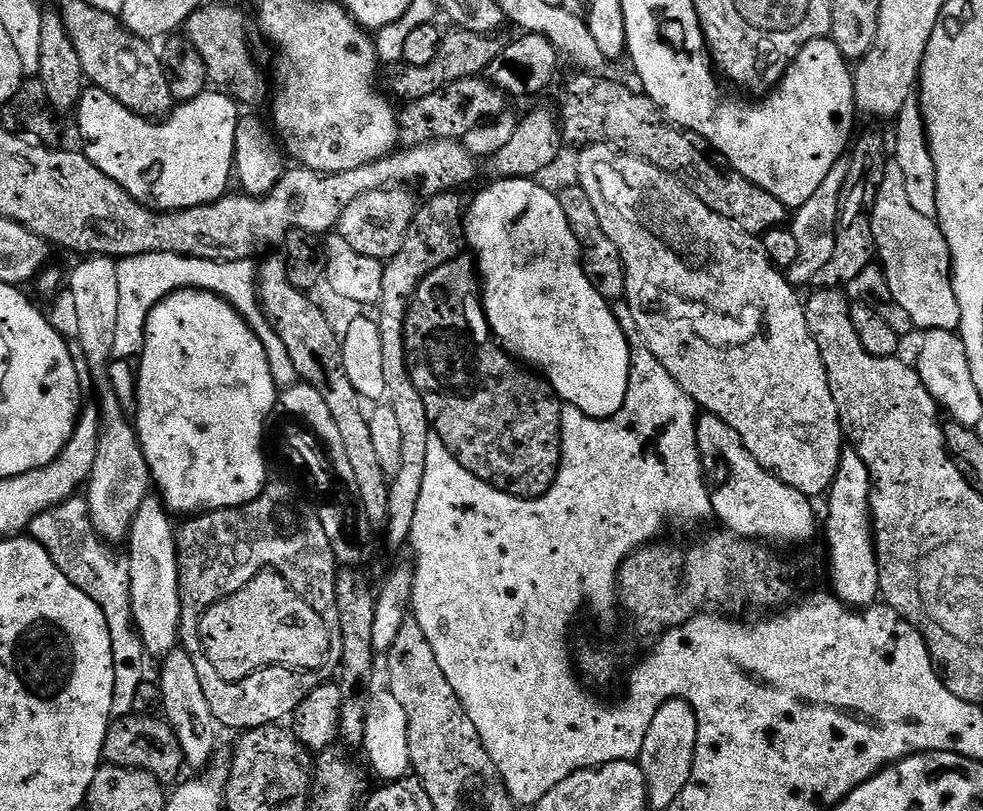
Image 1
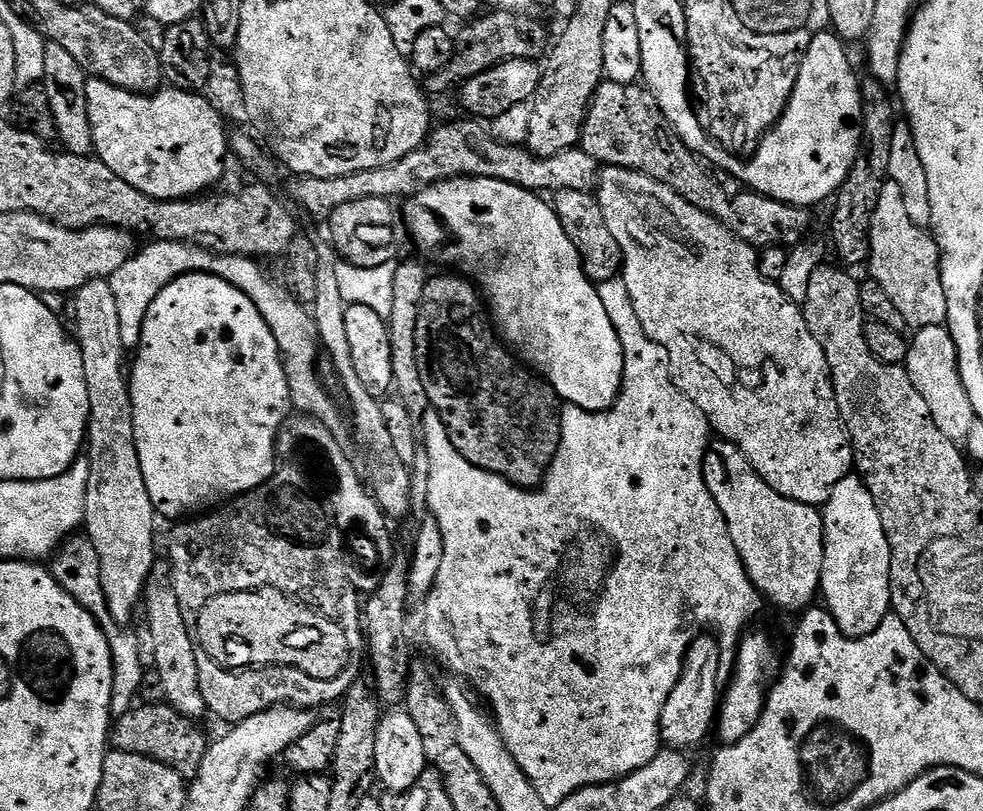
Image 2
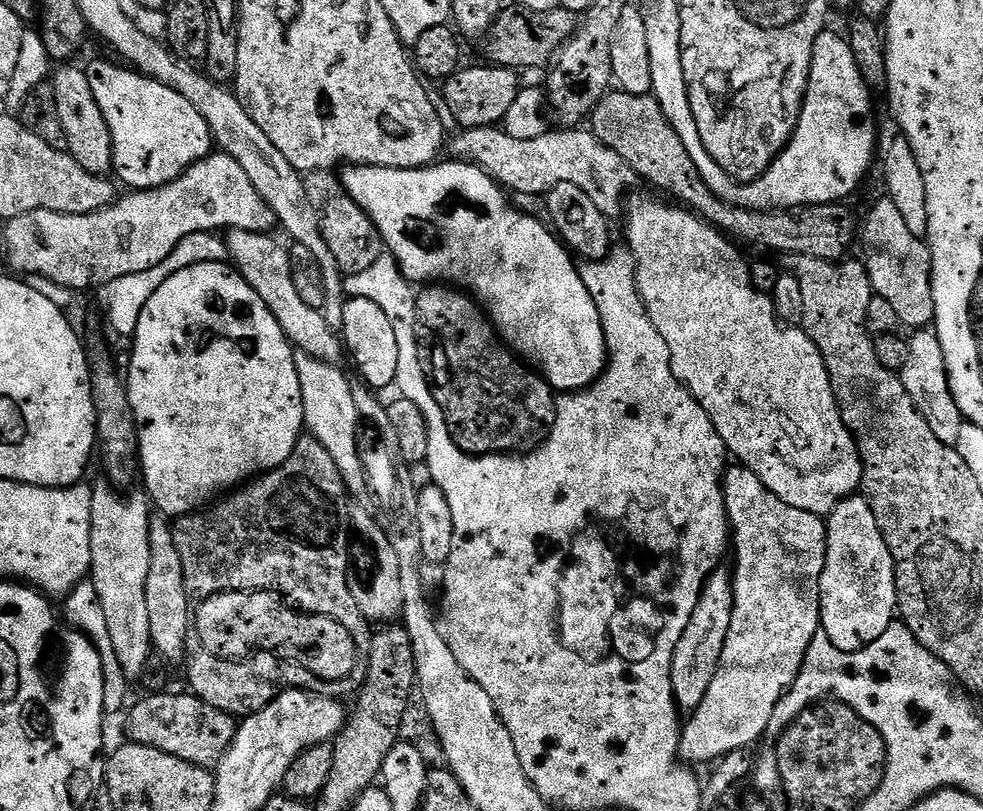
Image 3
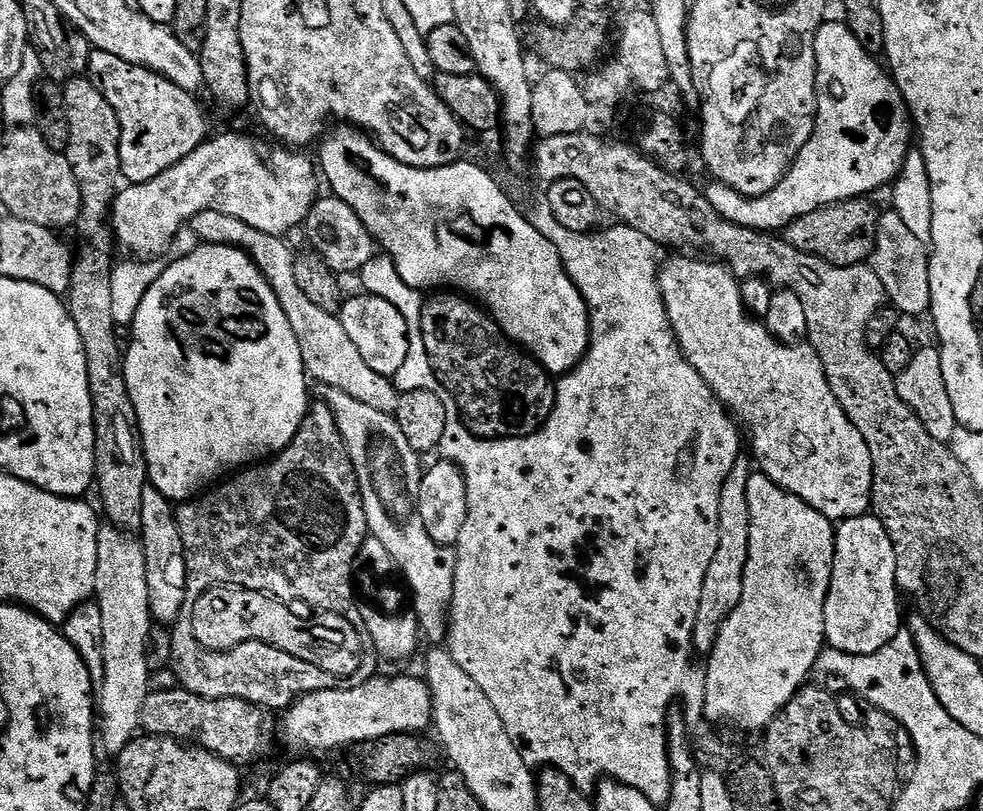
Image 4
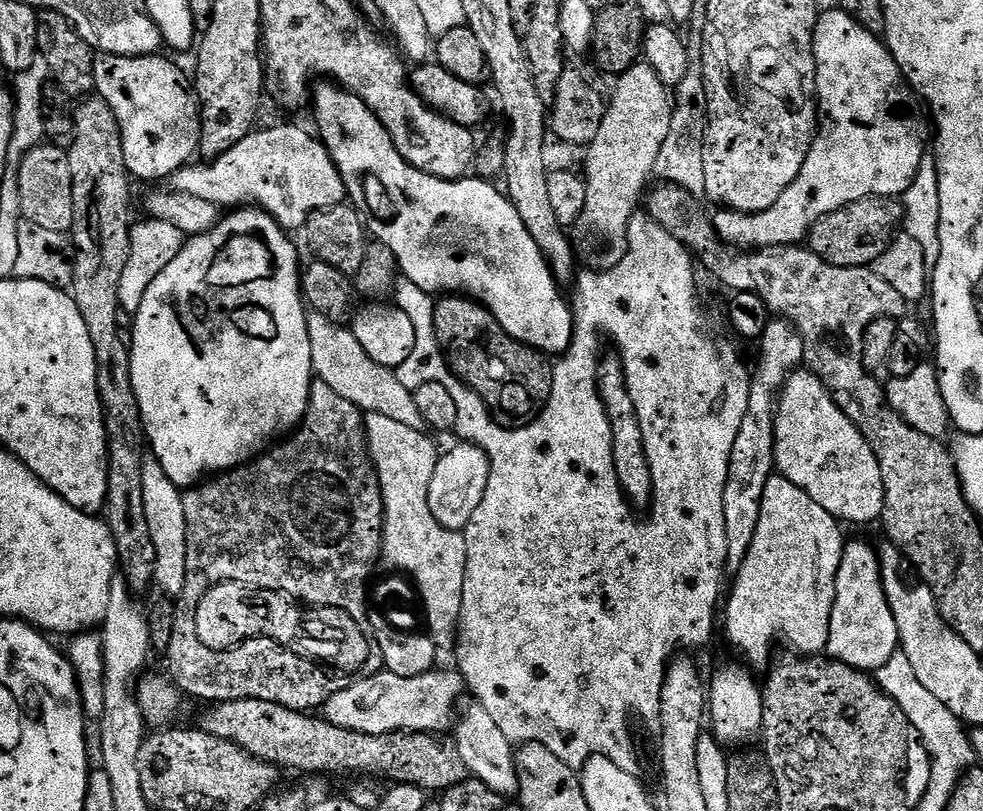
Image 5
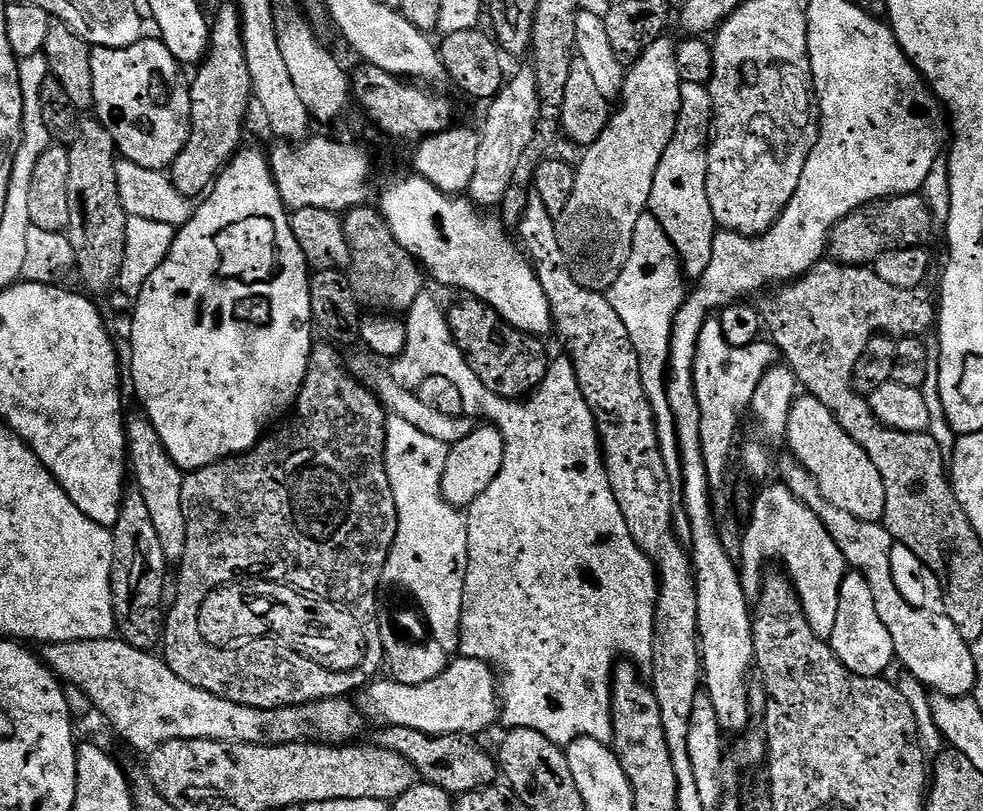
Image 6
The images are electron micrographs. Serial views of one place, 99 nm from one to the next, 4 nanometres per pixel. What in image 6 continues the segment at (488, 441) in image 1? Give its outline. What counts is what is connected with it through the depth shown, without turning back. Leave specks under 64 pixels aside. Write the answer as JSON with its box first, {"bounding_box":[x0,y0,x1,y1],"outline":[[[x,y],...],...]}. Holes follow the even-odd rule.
{"bounding_box":[446,298,550,398],"outline":[[[464,298],[461,304],[452,309],[449,307],[446,315],[460,353],[487,388],[512,398],[519,397],[520,391],[528,394],[539,388],[550,363],[550,355],[544,349],[545,341],[541,337],[510,326],[489,304],[475,298]]]}

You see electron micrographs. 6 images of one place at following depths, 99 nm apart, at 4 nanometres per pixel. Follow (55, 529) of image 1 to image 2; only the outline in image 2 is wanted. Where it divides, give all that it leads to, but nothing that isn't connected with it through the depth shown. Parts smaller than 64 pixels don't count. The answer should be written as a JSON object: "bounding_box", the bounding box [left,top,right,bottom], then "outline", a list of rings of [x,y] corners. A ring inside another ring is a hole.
{"bounding_box":[50,538,146,718],"outline":[[[69,538],[60,545],[51,561],[53,564],[50,564],[50,571],[53,578],[66,590],[66,594],[73,596],[99,622],[101,630],[106,634],[112,655],[112,669],[114,670],[111,710],[113,717],[119,718],[126,715],[134,707],[140,694],[142,678],[146,671],[144,660],[140,657],[140,640],[134,633],[128,632],[132,630],[117,624],[106,606],[106,594],[100,585],[98,552],[94,550],[94,546],[87,538],[76,539]]]}

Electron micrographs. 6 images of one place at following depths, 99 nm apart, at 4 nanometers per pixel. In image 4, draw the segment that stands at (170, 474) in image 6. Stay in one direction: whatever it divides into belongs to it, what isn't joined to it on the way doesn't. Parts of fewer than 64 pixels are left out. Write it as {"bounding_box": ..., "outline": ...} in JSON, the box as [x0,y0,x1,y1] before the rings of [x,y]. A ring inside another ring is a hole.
{"bounding_box":[138,486,189,626],"outline":[[[151,486],[142,490],[142,526],[138,539],[146,554],[146,582],[152,619],[157,625],[171,626],[189,603],[188,571],[173,501],[167,500],[157,488]]]}

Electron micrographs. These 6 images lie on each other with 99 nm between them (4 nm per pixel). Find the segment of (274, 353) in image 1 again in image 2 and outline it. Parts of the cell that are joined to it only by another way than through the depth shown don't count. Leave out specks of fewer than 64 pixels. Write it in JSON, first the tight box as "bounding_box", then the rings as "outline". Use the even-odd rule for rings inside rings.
{"bounding_box":[107,240,340,429],"outline":[[[158,240],[145,244],[148,245],[145,248],[143,245],[107,279],[110,290],[114,290],[114,299],[118,302],[118,323],[124,349],[139,348],[140,328],[144,324],[146,310],[150,310],[150,302],[154,302],[154,298],[158,298],[158,294],[162,294],[162,290],[166,290],[172,280],[186,276],[189,272],[208,272],[242,290],[242,294],[246,294],[246,298],[250,298],[250,302],[258,306],[258,314],[266,318],[266,326],[270,326],[280,347],[280,356],[284,359],[293,409],[321,420],[325,428],[339,429],[340,412],[336,409],[331,394],[320,385],[320,380],[316,377],[316,321],[306,311],[305,305],[285,294],[278,284],[276,286],[251,256],[223,256],[178,240]]]}

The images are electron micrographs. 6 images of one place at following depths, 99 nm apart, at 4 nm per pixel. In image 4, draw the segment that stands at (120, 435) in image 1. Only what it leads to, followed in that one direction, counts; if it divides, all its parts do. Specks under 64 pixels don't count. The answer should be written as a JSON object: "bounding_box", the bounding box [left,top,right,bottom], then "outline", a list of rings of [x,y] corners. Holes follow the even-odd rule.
{"bounding_box":[94,527,154,754],"outline":[[[101,527],[94,602],[102,610],[104,680],[98,685],[98,740],[111,754],[120,753],[141,731],[142,706],[150,691],[146,666],[147,638],[154,621],[146,582],[146,554],[135,535]]]}

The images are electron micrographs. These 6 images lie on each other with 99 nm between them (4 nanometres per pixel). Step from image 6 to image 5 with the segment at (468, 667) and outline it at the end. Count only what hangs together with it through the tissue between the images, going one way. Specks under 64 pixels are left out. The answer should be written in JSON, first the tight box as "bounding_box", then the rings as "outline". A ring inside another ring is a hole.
{"bounding_box":[322,670,466,734],"outline":[[[383,670],[373,677],[359,677],[353,679],[346,690],[339,690],[322,707],[323,719],[329,720],[334,726],[342,726],[342,730],[358,730],[362,734],[386,734],[387,732],[430,732],[444,734],[453,727],[458,716],[456,703],[460,695],[466,692],[464,677],[459,671],[440,672],[433,670],[426,674],[418,674],[414,678],[398,678],[398,674],[390,674]]]}

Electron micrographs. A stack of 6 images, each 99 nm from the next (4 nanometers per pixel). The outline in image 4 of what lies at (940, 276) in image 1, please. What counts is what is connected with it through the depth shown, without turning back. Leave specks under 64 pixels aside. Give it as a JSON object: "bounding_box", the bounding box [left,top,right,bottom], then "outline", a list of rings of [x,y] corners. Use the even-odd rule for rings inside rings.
{"bounding_box":[870,210,932,317],"outline":[[[891,210],[880,212],[876,245],[870,257],[870,266],[874,274],[878,274],[878,282],[882,282],[887,303],[898,309],[901,317],[920,316],[932,306],[930,294],[930,248],[918,242],[916,235],[910,231]]]}

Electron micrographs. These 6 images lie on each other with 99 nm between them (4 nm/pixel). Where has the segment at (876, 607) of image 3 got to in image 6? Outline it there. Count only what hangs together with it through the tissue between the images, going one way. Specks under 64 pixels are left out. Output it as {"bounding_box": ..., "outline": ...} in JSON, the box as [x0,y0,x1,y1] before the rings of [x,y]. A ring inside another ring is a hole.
{"bounding_box":[829,571,896,677],"outline":[[[849,571],[843,580],[842,590],[839,591],[837,621],[834,622],[834,633],[829,644],[843,665],[860,677],[881,677],[887,673],[885,671],[890,664],[895,663],[896,652],[890,630],[883,625],[882,618],[875,609],[870,584],[858,571]]]}

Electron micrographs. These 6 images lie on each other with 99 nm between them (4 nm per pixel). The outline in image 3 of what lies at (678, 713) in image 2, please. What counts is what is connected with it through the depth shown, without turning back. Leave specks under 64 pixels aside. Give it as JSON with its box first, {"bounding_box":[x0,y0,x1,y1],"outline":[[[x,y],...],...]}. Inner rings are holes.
{"bounding_box":[672,566,734,714],"outline":[[[721,566],[710,573],[698,598],[698,606],[694,606],[694,614],[690,614],[690,622],[686,622],[686,630],[682,630],[678,646],[674,646],[672,689],[677,709],[684,714],[695,712],[702,698],[706,698],[706,690],[710,690],[710,682],[722,658],[722,646],[726,646],[726,633],[730,630],[734,606],[733,573],[729,569],[727,572],[726,568]]]}

